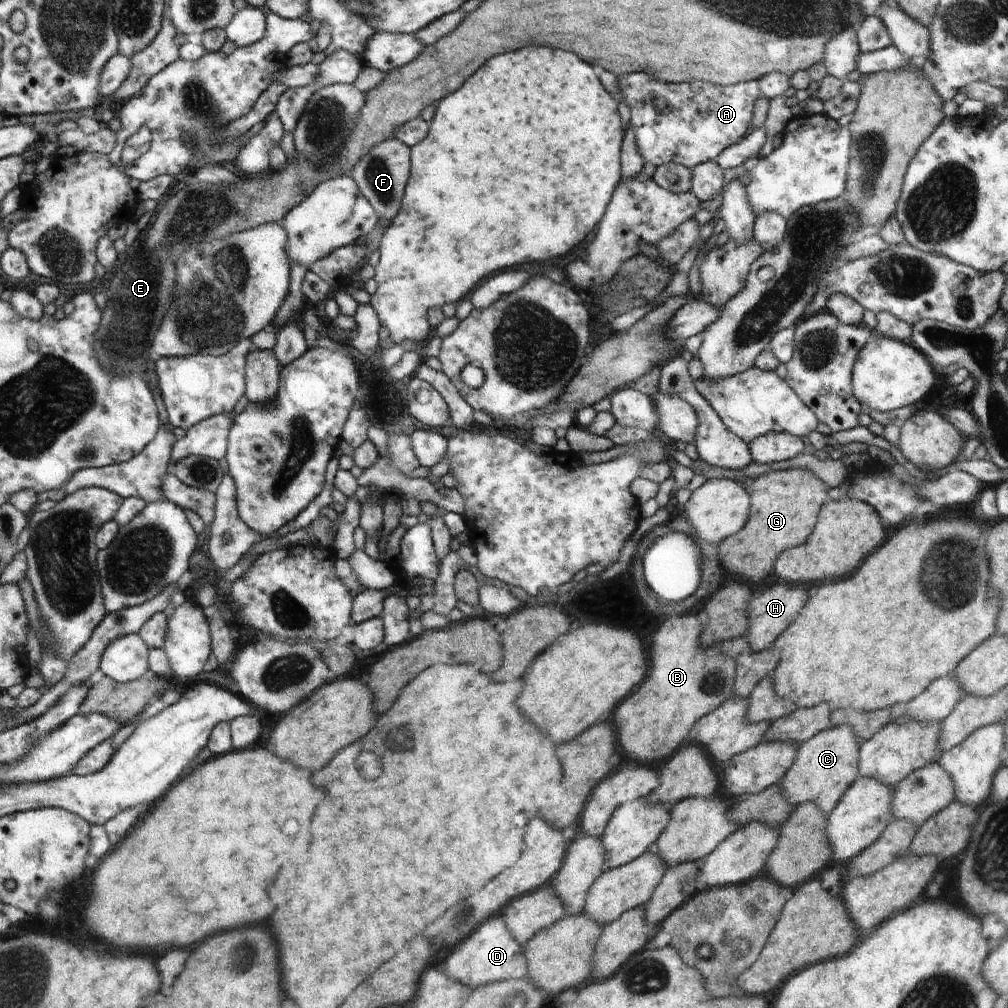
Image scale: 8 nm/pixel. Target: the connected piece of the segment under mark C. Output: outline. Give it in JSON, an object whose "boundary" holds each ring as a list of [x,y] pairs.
{"boundary":[[[848,725],[831,726],[816,733],[812,738],[797,746],[797,756],[780,786],[792,806],[800,803],[816,803],[826,814],[842,800],[845,792],[861,777],[859,771],[859,743],[857,734]]]}

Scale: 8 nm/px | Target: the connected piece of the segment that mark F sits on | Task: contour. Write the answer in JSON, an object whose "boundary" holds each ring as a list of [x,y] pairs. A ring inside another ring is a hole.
{"boundary":[[[397,138],[387,140],[378,145],[378,150],[367,153],[364,160],[359,161],[362,164],[358,164],[358,168],[354,168],[350,174],[383,222],[388,221],[390,224],[390,218],[394,218],[400,208],[404,186],[406,186],[406,180],[411,173],[410,151],[410,148],[406,148],[402,142],[398,142]],[[390,146],[392,146],[392,150],[390,150]]]}

